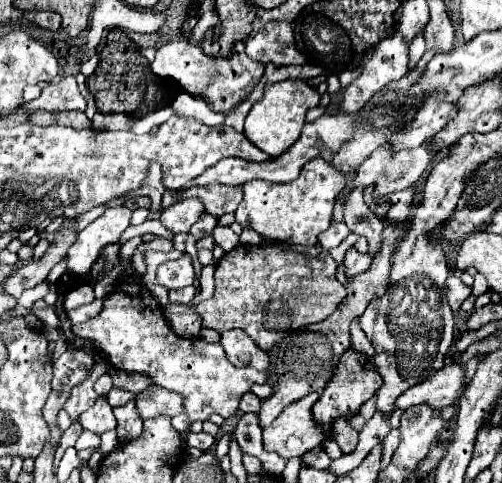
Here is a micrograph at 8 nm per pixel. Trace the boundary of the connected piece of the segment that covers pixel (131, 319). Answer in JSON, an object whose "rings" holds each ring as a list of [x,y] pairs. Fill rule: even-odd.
{"rings":[[[125,280],[115,284],[115,288],[105,296],[103,310],[93,320],[73,326],[73,334],[81,340],[95,342],[111,360],[111,364],[121,366],[129,374],[145,374],[151,384],[183,394],[187,400],[187,416],[191,422],[205,422],[211,414],[229,418],[237,412],[243,394],[251,392],[253,384],[265,384],[271,380],[271,372],[259,372],[249,366],[237,368],[225,358],[223,346],[209,344],[201,338],[181,338],[177,336],[163,312],[161,304],[155,300],[153,292],[141,282]]]}

